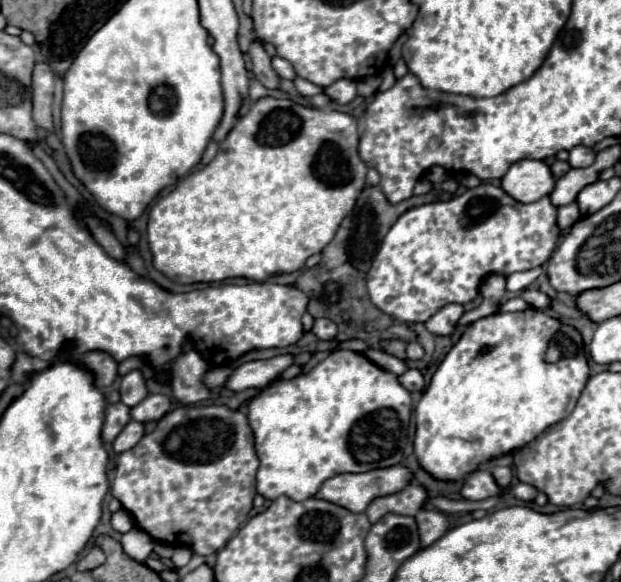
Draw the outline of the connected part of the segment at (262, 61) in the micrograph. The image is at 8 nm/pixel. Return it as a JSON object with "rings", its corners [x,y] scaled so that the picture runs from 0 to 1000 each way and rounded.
{"rings":[[[420,69],[404,72],[401,96],[407,103],[407,120],[404,120],[407,131],[430,151],[449,151],[449,131],[443,127],[440,113],[436,113],[436,100],[430,96]]]}

